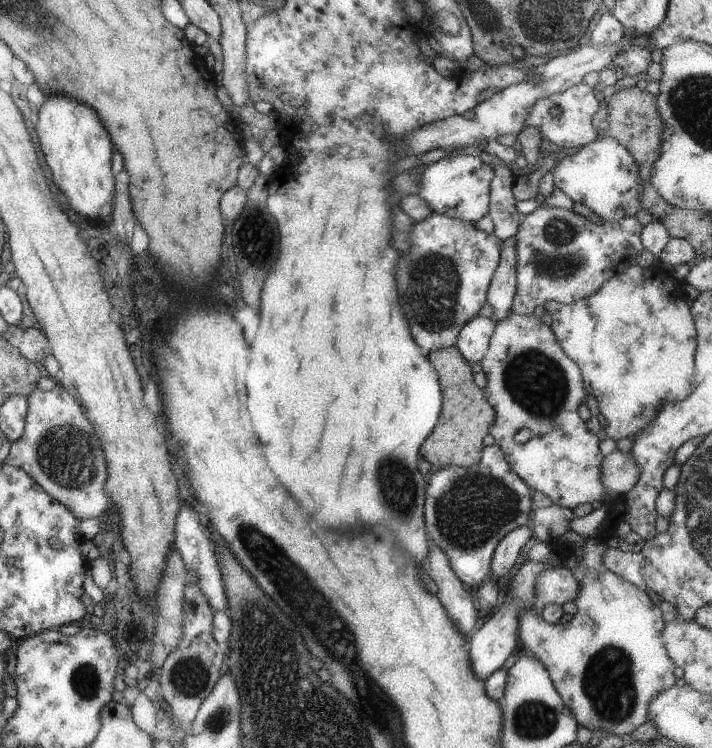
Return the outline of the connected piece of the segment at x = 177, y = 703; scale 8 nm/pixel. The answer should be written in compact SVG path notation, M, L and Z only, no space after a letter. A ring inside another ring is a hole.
M187 582L183 588L183 606L181 606L183 618L181 618L181 638L177 646L169 652L163 660L159 670L159 696L166 703L170 719L176 729L187 729L199 705L211 692L213 685L219 678L219 668L223 662L223 653L227 643L219 644L213 640L211 628L213 617L207 600L203 598L197 584Z

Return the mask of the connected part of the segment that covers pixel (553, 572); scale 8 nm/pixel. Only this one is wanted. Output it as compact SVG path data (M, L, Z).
M561 566L543 570L535 576L533 582L533 596L534 611L540 614L540 610L549 603L562 605L564 602L573 601L577 596L579 584L573 578L572 571Z

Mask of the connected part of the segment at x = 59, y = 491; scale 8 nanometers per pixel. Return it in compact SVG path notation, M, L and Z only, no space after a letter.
M57 382L49 391L36 389L27 397L25 424L21 436L8 444L3 465L21 468L47 496L63 504L75 518L97 518L107 504L103 484L107 464L95 430L87 422L81 406Z

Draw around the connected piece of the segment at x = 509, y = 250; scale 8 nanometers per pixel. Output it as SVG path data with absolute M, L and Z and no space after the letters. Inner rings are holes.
M517 234L501 240L503 244L499 250L499 262L488 284L486 302L493 310L490 318L494 323L501 320L510 311L516 287L515 240L517 240Z

